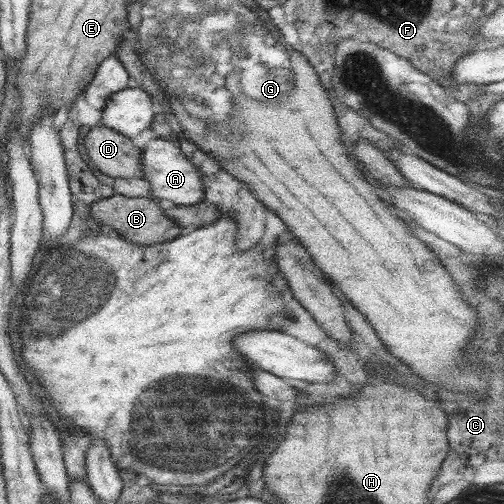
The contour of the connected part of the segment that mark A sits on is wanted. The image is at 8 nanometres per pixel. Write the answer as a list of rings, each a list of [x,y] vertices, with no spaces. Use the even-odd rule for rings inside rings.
[[[164,113],[152,116],[149,130],[155,134],[155,139],[148,140],[141,148],[139,157],[142,179],[149,184],[149,194],[153,201],[169,200],[177,206],[189,206],[198,203],[203,198],[203,187],[199,171],[190,160],[179,150],[177,137],[171,132]]]

